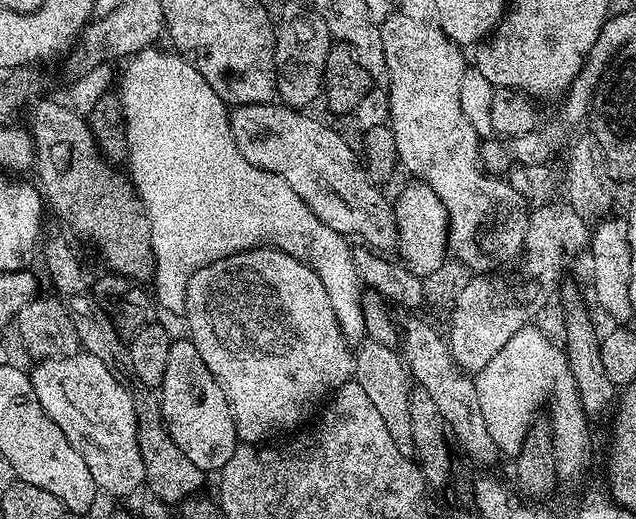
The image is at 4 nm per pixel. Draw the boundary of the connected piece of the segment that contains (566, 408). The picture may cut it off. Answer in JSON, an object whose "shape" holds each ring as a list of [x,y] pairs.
{"shape":[[[529,325],[522,328],[492,357],[487,367],[475,376],[476,393],[479,396],[480,411],[483,412],[484,423],[491,432],[492,441],[496,443],[501,454],[508,457],[517,456],[522,449],[523,441],[531,429],[538,409],[545,403],[548,405],[551,426],[554,463],[556,465],[559,482],[572,480],[578,465],[587,457],[590,451],[590,424],[589,418],[580,403],[579,392],[576,391],[576,383],[568,367],[565,350],[558,344],[554,345],[540,330]]]}

